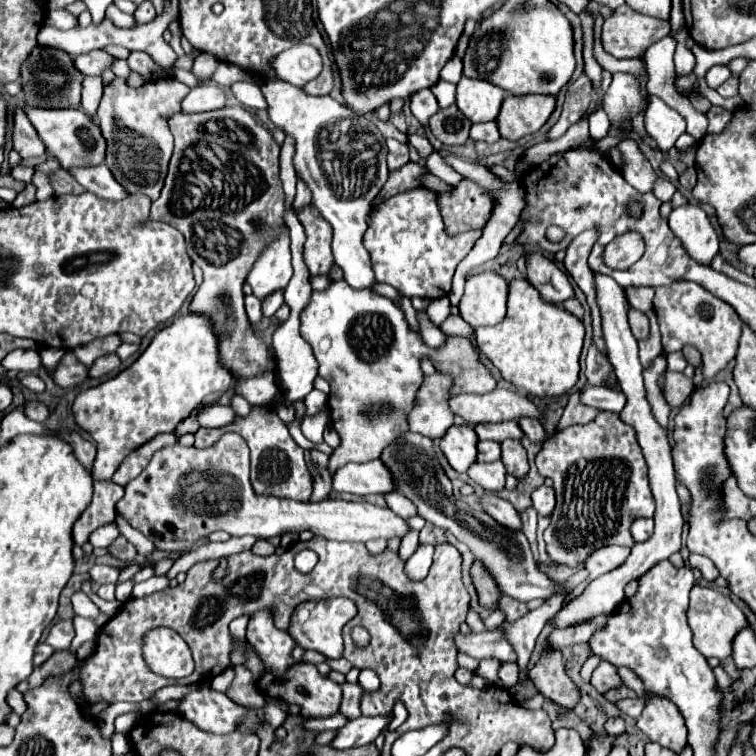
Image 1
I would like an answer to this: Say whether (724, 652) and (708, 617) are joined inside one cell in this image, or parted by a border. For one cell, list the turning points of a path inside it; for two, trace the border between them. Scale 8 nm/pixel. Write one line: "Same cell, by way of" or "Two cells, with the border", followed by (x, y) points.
Same cell, by way of (719, 635)

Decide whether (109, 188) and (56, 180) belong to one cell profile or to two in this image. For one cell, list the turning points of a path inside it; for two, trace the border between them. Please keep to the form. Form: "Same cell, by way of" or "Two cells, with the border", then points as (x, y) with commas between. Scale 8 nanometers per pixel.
Two cells, with the border (69, 170), (69, 173), (86, 189), (86, 192)

